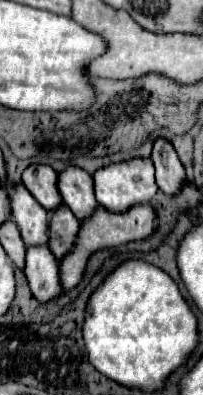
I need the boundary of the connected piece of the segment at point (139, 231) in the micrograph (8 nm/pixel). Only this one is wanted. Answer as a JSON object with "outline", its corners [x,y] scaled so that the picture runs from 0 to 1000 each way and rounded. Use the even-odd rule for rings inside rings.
{"outline":[[[719,516],[719,522],[660,522],[611,542],[552,542],[532,532],[512,532],[502,522],[463,537],[453,552],[433,552],[424,562],[404,562],[384,608],[365,618],[365,633],[296,663],[296,699],[305,699],[305,724],[315,734],[355,734],[394,719],[424,668],[443,658],[443,648],[502,628],[562,628],[591,618],[631,618],[631,613],[670,613],[670,608],[719,608],[768,587],[768,532],[759,522]]]}

